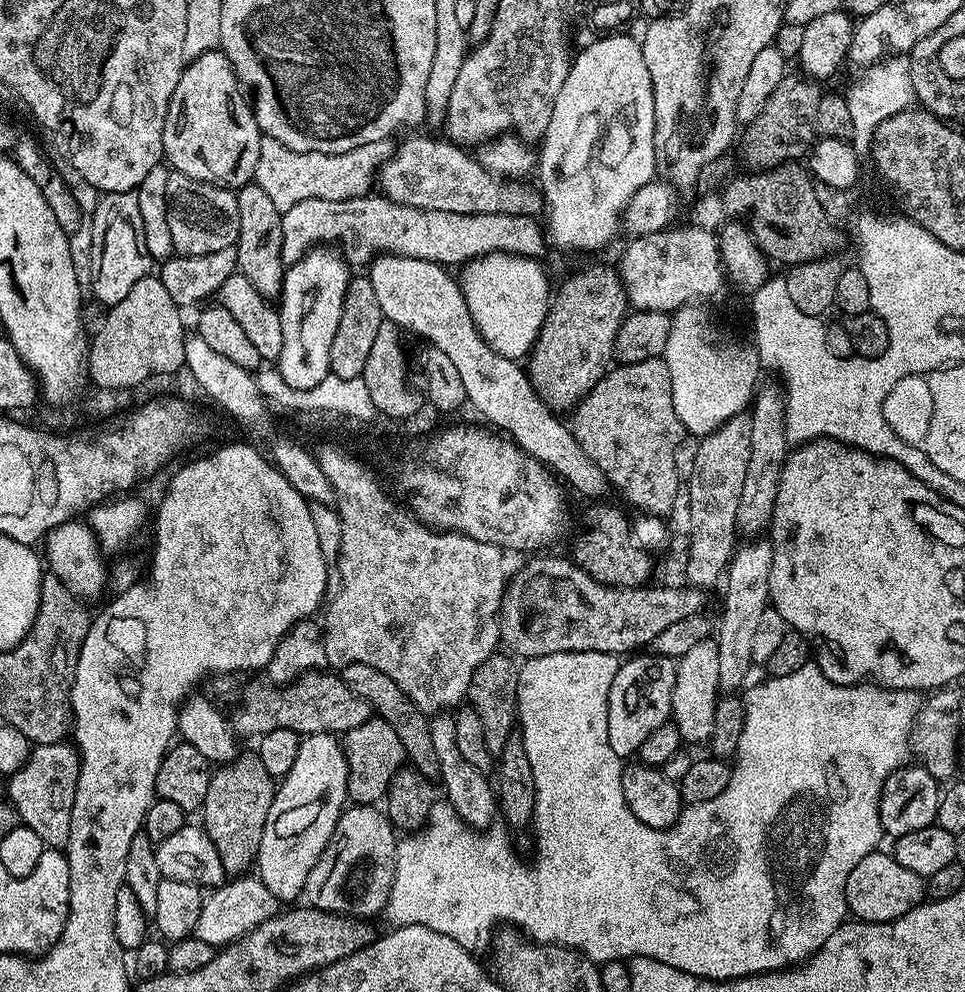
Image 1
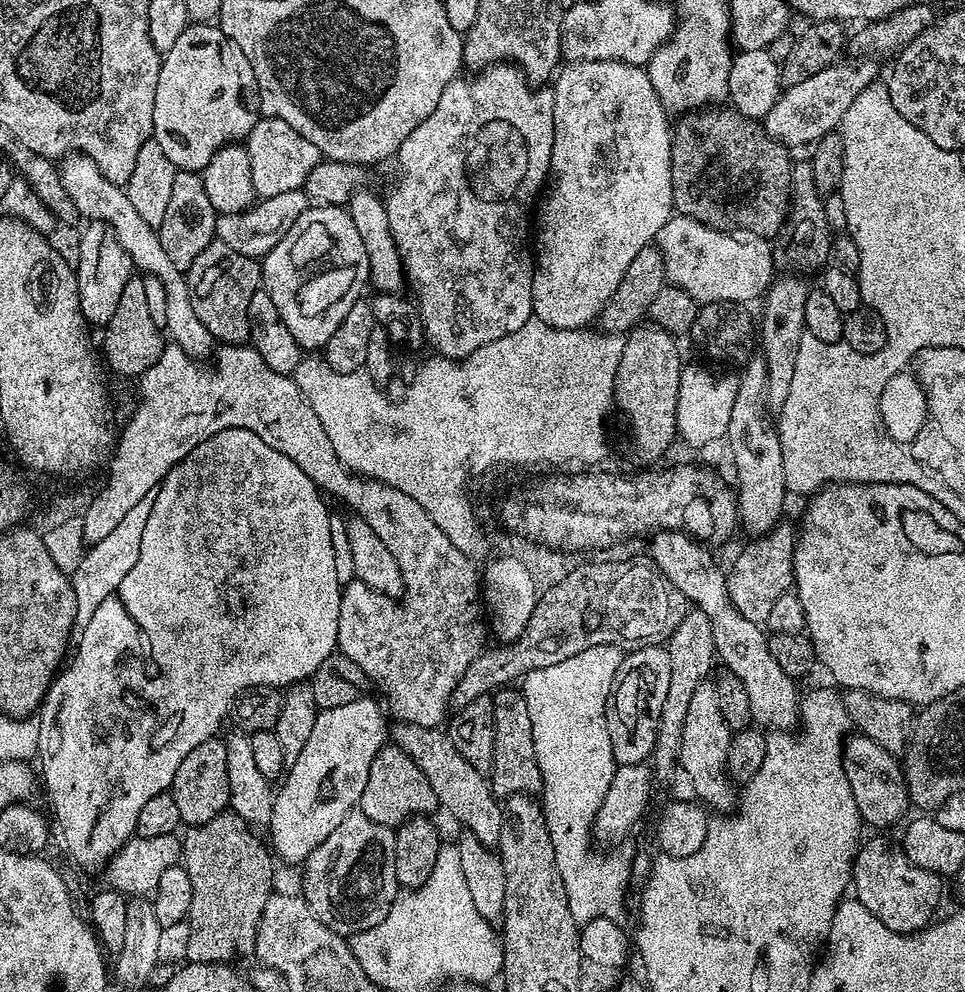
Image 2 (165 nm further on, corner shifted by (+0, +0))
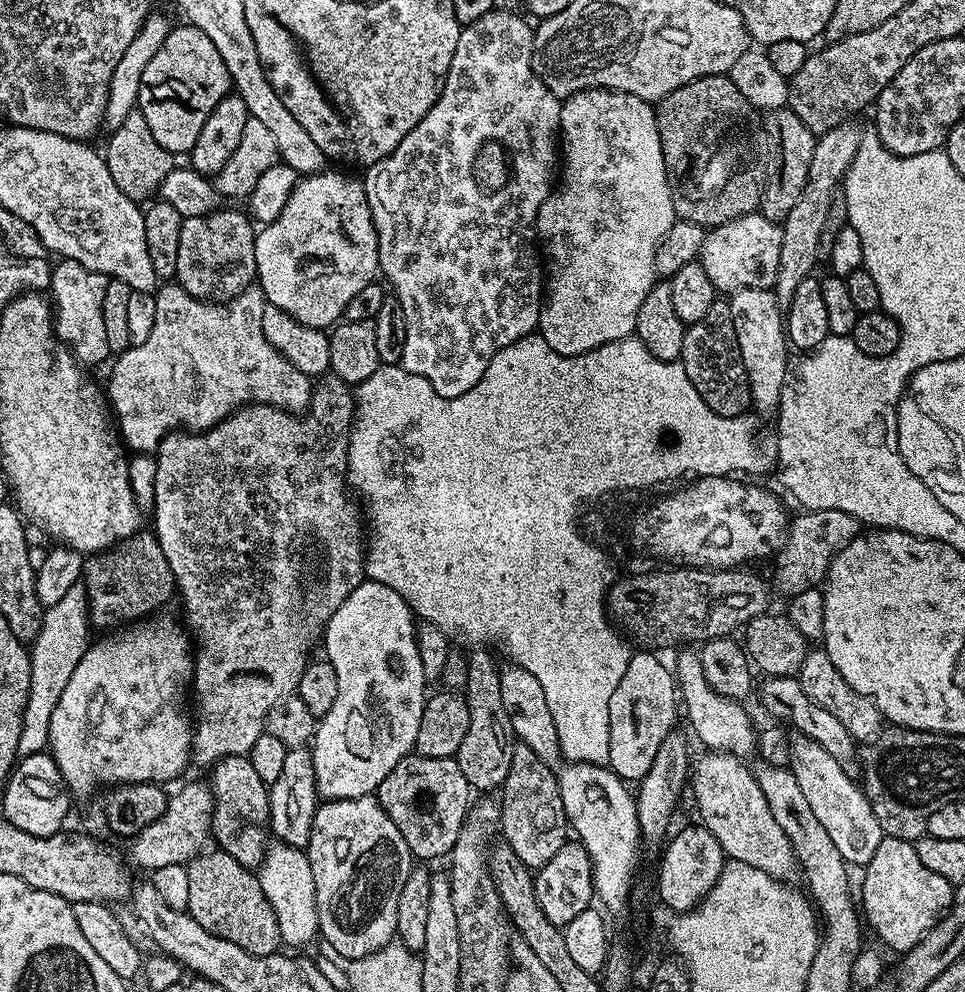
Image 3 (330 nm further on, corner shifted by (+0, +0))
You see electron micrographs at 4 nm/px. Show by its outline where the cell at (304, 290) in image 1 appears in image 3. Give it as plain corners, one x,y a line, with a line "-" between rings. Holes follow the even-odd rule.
325,170
308,174
297,183
282,214
272,224
263,225
256,233
256,280
264,291
265,301
278,310
286,310
311,328
331,329
343,317
346,302
367,284
377,279
380,259
378,238
370,214
364,185
340,172

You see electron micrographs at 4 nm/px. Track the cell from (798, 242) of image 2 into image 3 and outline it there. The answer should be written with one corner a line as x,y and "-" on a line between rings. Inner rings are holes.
787,106
763,113
762,132
763,135
765,132
770,139
776,140
776,169
769,174
768,180
766,176
763,181
758,211
766,218
782,222
788,217
790,210
798,206
798,198
802,198
802,190
810,174
810,158
814,158
814,146
818,136

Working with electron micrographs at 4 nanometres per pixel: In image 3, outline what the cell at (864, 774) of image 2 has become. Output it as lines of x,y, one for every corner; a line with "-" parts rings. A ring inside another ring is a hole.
770,676
763,681
765,684
758,688
758,696
764,699
764,704
780,720
789,720
797,728
801,737
816,740
827,753
842,766
842,770
850,777
855,777
858,772
858,744
853,740
850,730
830,714
830,710
822,710
806,690
802,690
796,676

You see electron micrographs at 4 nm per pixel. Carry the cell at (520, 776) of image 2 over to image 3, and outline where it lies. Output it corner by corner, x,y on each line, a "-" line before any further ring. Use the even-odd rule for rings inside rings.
517,743
514,758
510,758
510,774
506,774
506,782
502,785
503,792
504,798
501,798
499,803
500,823
498,825
502,834
504,831
503,843
508,844
510,850
514,850
514,854
518,854
518,858
530,870
546,866
550,862
550,858
553,858
554,854
570,840
570,825
566,810
563,809
555,774
552,773
546,762
539,760
538,755
534,754
534,750
530,750
530,746

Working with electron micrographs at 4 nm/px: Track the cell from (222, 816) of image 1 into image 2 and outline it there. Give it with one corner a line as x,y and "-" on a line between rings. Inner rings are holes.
231,810
219,812
210,822
187,831
182,836
182,867
190,874
194,894
187,919
192,933
184,960
189,964
232,962
239,952
253,951
266,902
274,895
273,853
252,833
253,825

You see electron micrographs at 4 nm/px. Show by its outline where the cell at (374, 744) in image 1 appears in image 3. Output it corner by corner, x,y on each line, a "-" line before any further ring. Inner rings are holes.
419,754
404,756
398,762
398,766
394,766
394,770
390,770
390,774
386,774
386,778
382,781
378,789
378,799
382,806
382,810
386,810
390,822
394,822
394,826
398,826
402,838
406,838
406,846
412,852
413,857
420,862
428,862
424,860
436,860
439,856
447,857
449,853
451,853
454,842
458,842
458,834
462,830
464,821
468,819
470,811
470,800
468,804
468,795
470,795
470,789
466,782
466,774
462,774
462,766
458,766
458,762
451,756
442,758
426,757

